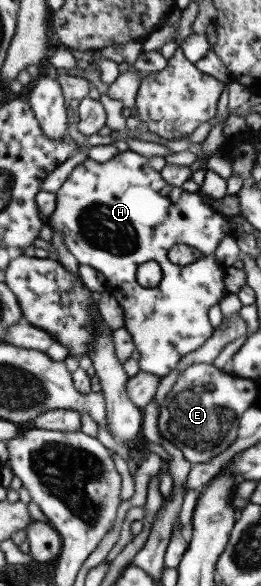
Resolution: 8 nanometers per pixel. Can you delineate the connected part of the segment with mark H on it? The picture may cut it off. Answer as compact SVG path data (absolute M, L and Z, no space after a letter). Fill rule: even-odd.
M130 150L124 151L124 153L118 153L115 157L108 159L108 161L105 161L104 163L96 163L93 159L84 158L82 163L76 165L76 167L74 167L74 169L66 176L66 179L58 188L58 191L55 191L55 208L50 214L49 219L46 221L46 224L48 224L52 231L61 233L67 250L76 258L79 265L89 265L104 276L105 287L109 289L109 294L116 299L118 305L122 309L123 328L130 334L134 347L138 350L139 358L137 361L139 371L162 377L166 376L182 357L197 350L213 332L213 328L208 322L206 312L212 305L216 305L216 303L218 303L226 294L223 283L225 267L215 260L214 251L216 247L218 247L218 243L220 243L221 239L224 239L227 235L232 235L232 228L230 228L230 225L228 224L229 218L224 216L224 214L213 210L209 204L202 200L197 192L186 192L182 190L180 186L170 185L159 175L159 171L154 171L148 166L146 157L142 157L142 155L133 153ZM174 243L186 243L186 245L192 245L194 249L198 249L201 253L200 257L198 257L198 261L183 265L182 267L180 267L180 265L172 265L172 263L166 259L166 253L168 253L168 249L170 249ZM145 261L153 261L160 266L160 283L154 288L144 288L136 282L136 268Z

